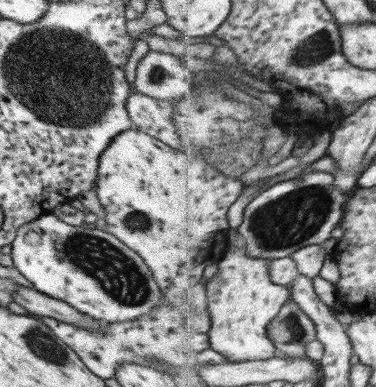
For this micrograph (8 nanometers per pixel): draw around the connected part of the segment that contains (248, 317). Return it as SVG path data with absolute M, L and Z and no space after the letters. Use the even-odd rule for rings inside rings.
M240 241L236 246L226 248L218 272L207 277L202 285L202 300L212 315L212 326L206 333L204 345L222 353L229 362L268 360L279 356L269 327L292 299L292 291L288 286L273 283L271 262L265 258L251 257L246 245Z

